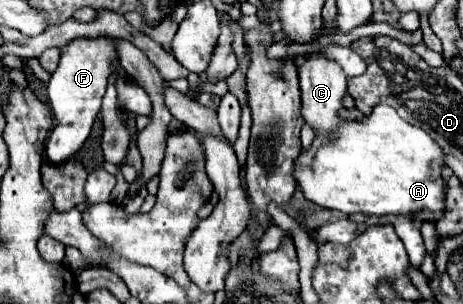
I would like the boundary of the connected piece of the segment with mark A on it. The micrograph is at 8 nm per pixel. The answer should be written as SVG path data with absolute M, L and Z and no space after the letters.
M377 104L371 116L363 122L343 122L339 140L335 144L313 142L309 152L299 156L299 186L307 200L317 206L339 210L343 214L369 214L369 216L407 216L413 220L437 222L445 216L445 180L441 176L445 154L441 146L421 128L399 118L395 108Z

